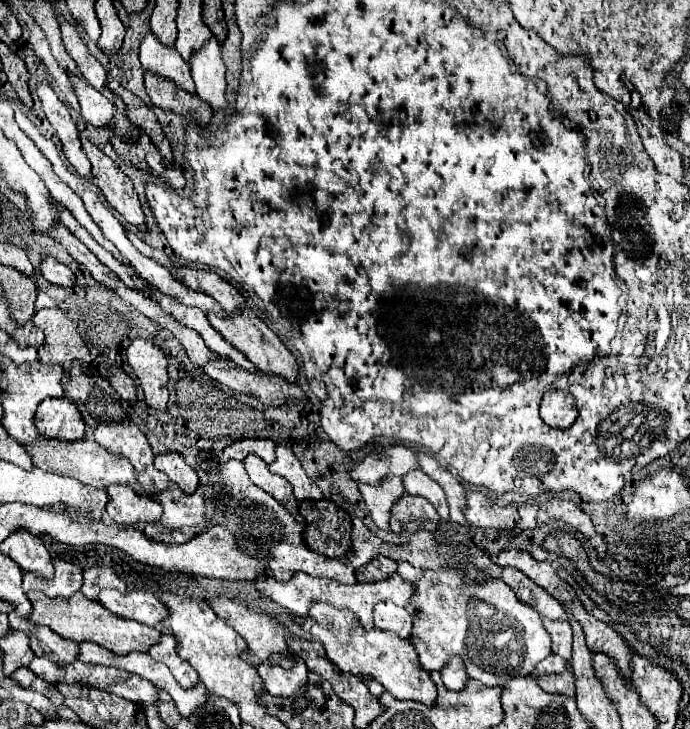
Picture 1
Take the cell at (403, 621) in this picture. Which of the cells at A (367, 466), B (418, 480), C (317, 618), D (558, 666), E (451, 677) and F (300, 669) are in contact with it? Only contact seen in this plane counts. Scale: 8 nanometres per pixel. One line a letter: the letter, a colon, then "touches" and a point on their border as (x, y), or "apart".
A: apart
B: apart
C: touches (393, 632)
D: apart
E: apart
F: apart

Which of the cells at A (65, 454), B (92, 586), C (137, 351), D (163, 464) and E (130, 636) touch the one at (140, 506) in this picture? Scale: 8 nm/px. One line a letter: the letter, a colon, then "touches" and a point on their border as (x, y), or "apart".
A: touches (129, 486)
B: apart
C: apart
D: apart
E: apart

